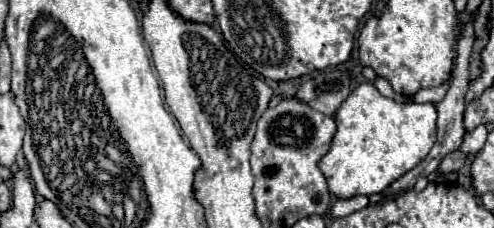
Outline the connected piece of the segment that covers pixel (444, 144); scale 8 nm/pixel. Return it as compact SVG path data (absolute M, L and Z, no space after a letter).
M472 22L466 24L464 28L464 36L458 40L458 50L456 50L456 68L454 68L454 80L450 84L450 90L446 94L446 98L442 102L436 104L436 110L438 110L438 138L436 138L436 144L434 148L430 150L430 154L426 156L424 162L420 162L414 170L410 170L408 174L404 174L402 178L398 178L388 190L384 190L386 194L398 194L398 192L404 192L404 190L410 190L418 176L428 176L432 172L438 170L440 162L444 160L446 154L454 152L460 148L462 144L462 136L464 136L464 128L462 128L462 114L464 114L464 108L466 108L466 102L464 102L464 96L466 96L466 90L468 90L468 58L470 58L470 50L472 50L472 42L474 42L474 32L472 32Z

